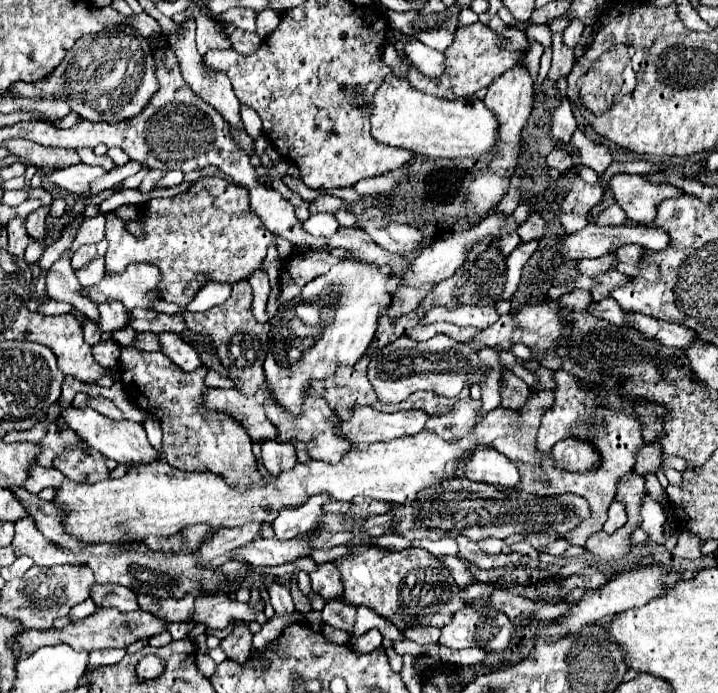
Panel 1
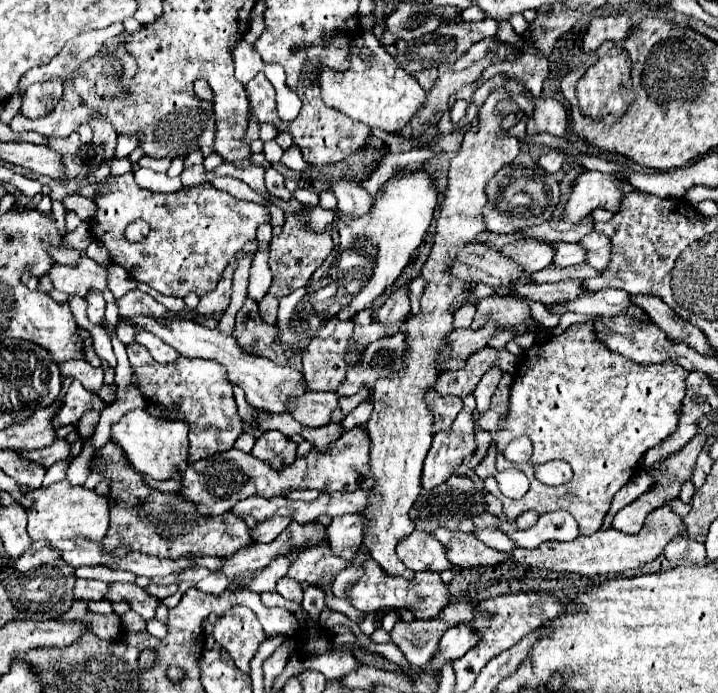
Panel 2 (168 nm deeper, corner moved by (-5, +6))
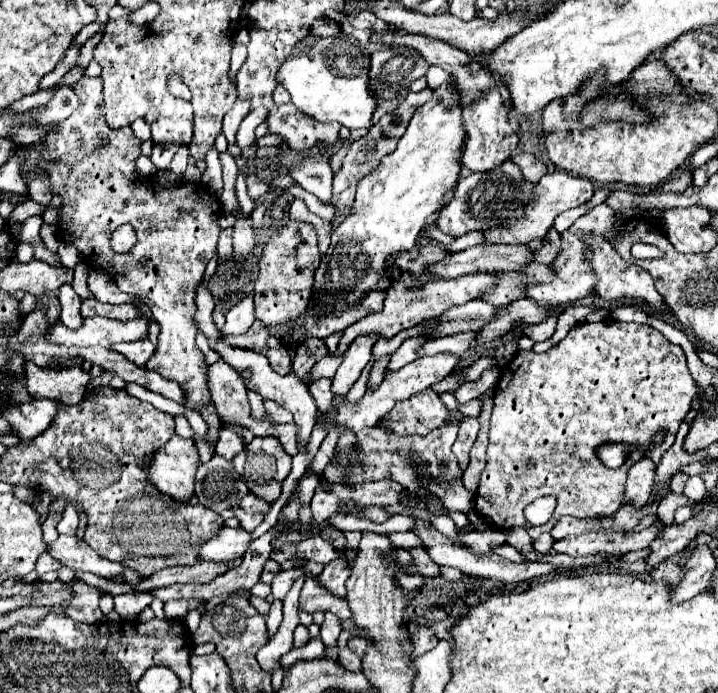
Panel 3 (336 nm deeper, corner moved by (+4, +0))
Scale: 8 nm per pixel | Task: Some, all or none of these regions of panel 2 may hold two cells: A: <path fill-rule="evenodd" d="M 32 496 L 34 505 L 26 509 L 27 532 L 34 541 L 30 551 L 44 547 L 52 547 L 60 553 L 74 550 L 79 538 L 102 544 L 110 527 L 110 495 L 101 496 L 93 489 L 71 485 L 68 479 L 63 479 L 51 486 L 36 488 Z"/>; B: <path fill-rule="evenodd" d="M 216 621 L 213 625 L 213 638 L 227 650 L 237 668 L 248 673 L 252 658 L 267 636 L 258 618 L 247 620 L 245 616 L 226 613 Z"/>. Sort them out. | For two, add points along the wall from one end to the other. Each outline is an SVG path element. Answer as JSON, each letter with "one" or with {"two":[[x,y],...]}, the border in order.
{"A":"one","B":"one"}

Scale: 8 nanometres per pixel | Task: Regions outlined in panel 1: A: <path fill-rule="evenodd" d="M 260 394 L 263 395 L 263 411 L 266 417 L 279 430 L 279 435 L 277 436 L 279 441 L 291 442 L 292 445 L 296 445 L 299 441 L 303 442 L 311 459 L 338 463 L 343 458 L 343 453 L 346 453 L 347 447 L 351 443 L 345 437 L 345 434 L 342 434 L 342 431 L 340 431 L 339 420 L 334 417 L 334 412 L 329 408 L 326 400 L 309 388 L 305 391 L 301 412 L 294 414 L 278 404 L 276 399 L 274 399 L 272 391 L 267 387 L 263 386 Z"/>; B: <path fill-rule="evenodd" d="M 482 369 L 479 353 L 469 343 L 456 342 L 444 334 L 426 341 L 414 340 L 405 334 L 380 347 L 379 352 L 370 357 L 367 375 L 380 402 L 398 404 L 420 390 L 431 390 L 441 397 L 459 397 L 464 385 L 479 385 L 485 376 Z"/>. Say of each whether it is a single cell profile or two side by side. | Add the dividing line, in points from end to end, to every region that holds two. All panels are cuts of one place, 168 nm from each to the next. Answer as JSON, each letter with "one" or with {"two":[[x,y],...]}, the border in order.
{"A":"one","B":"one"}

